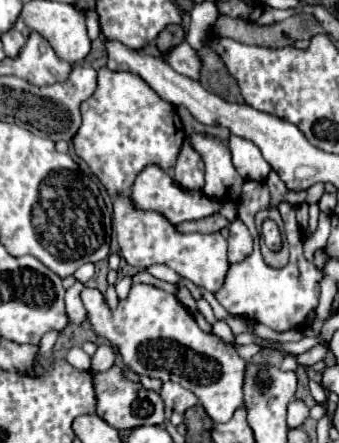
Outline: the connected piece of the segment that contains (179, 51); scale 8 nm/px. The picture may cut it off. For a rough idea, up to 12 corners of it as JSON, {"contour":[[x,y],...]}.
{"contour":[[187,42],[173,48],[167,62],[175,72],[199,80],[199,54]]}

